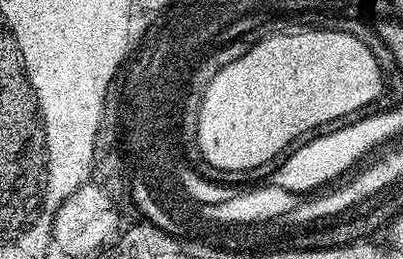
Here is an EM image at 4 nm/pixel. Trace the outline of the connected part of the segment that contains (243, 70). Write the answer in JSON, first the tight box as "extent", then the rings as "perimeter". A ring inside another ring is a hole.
{"extent":[195,27,383,171],"perimeter":[[[308,27],[302,31],[272,33],[264,41],[255,41],[235,55],[240,57],[232,56],[213,76],[203,93],[199,115],[195,119],[195,138],[201,155],[210,165],[225,171],[261,167],[261,163],[269,163],[269,159],[286,151],[289,143],[299,141],[302,133],[310,134],[315,131],[310,129],[318,125],[342,122],[355,115],[350,113],[373,104],[383,93],[383,73],[371,50],[370,44],[336,27]]]}

